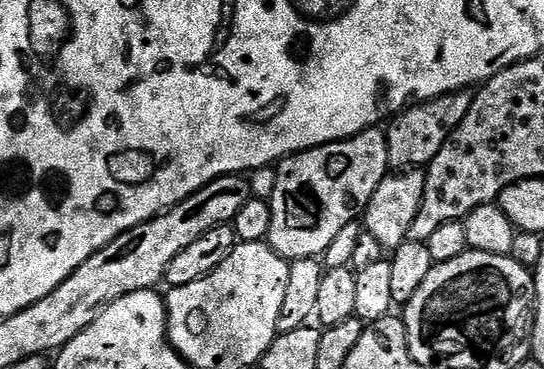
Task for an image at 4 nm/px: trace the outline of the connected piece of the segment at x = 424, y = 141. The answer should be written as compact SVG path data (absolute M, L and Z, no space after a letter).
M470 90L457 91L454 95L442 95L436 99L416 102L399 112L390 120L386 128L387 148L391 167L399 171L426 168L427 164L441 153L441 145L449 141L453 129L465 121L465 113L469 113L469 105L473 98Z

